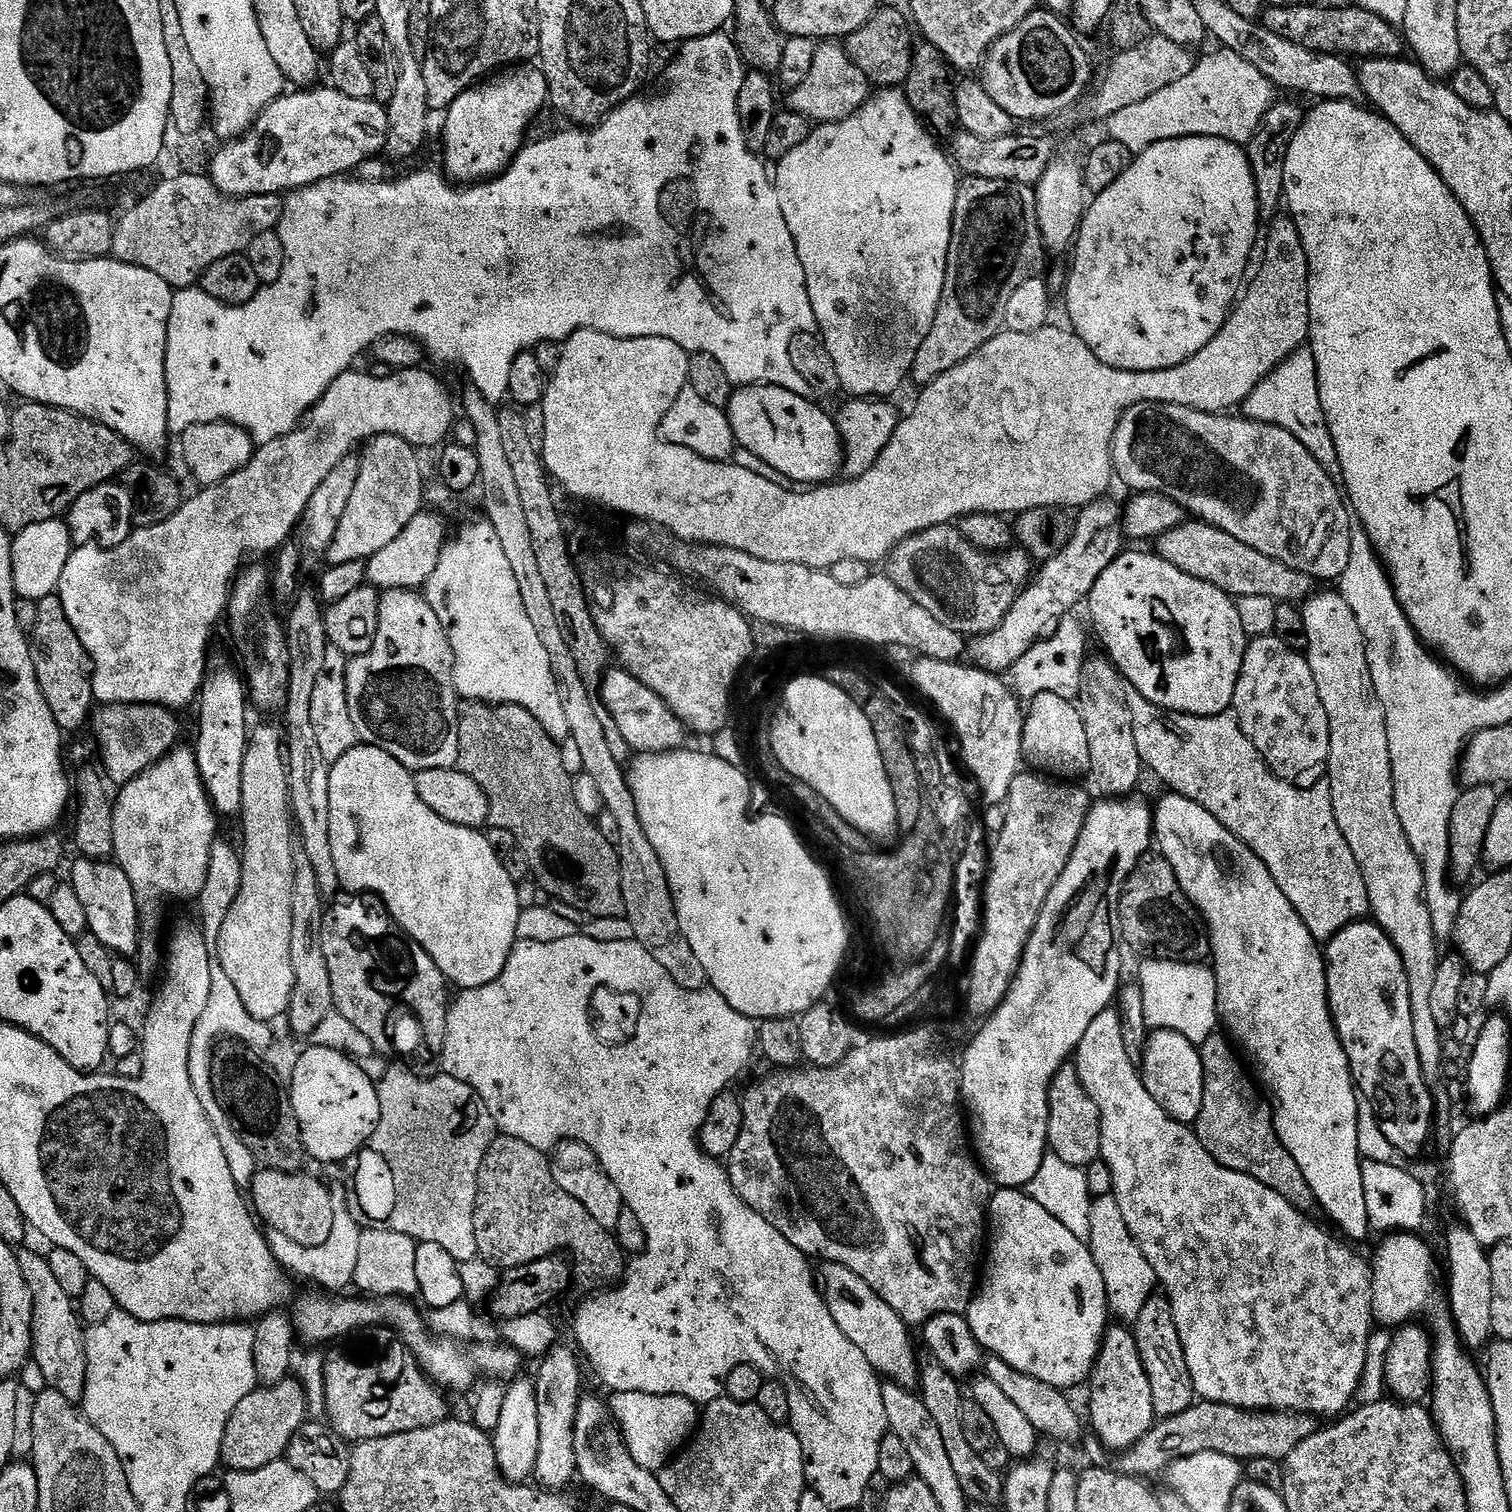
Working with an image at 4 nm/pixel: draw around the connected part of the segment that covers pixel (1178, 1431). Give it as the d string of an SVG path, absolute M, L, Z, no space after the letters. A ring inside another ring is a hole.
M1207 1402L1193 1403L1184 1412L1168 1414L1160 1419L1153 1423L1152 1429L1141 1440L1137 1440L1135 1444L1131 1444L1119 1453L1120 1466L1118 1468L1125 1476L1147 1478L1146 1476L1152 1476L1155 1472L1160 1471L1161 1473L1174 1460L1180 1460L1190 1454L1206 1454L1207 1452L1229 1456L1241 1462L1249 1460L1280 1462L1283 1461L1285 1456L1290 1455L1307 1436L1311 1436L1314 1431L1313 1421L1308 1418L1297 1418L1292 1414L1245 1410L1225 1404L1209 1404Z

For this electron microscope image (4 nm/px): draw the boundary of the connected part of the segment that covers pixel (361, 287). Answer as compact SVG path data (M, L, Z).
M721 30L683 41L675 49L676 57L668 64L661 96L621 104L591 131L560 132L549 140L529 143L517 152L512 163L499 176L487 182L453 186L437 171L416 172L393 184L336 178L289 191L288 201L285 199L282 204L278 225L278 248L282 253L280 277L273 284L266 285L261 292L260 289L253 291L248 303L235 306L219 304L214 298L198 294L195 287L179 289L173 295L164 354L169 433L179 434L195 424L227 420L247 432L257 445L282 438L304 419L308 409L320 400L324 389L353 367L352 359L363 348L364 351L371 349L381 336L406 336L427 355L429 352L438 363L460 363L477 388L473 389L492 406L499 405L499 400L509 395L506 375L516 356L540 344L563 342L583 328L618 338L666 338L685 348L689 354L703 353L720 368L725 381L732 386L772 384L775 388L795 389L798 377L794 366L790 366L788 353L797 327L792 312L800 312L803 308L805 311L808 289L804 287L804 273L800 270L792 235L780 214L769 169L767 172L765 161L748 149L748 138L738 114L738 90L746 75L746 65L740 59L735 39L726 33Z

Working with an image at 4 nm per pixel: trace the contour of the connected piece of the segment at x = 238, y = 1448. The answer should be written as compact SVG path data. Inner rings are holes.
M284 1379L268 1387L257 1386L229 1414L222 1434L220 1464L228 1472L262 1470L270 1462L281 1459L290 1444L290 1438L306 1422L306 1391L299 1380Z

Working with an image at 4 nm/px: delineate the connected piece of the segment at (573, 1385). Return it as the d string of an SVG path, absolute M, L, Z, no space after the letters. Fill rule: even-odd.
M553 1346L539 1357L540 1369L534 1375L536 1401L538 1402L538 1456L534 1476L544 1486L560 1486L563 1480L577 1475L573 1428L576 1420L577 1404L582 1399L580 1392L581 1361L566 1348Z

